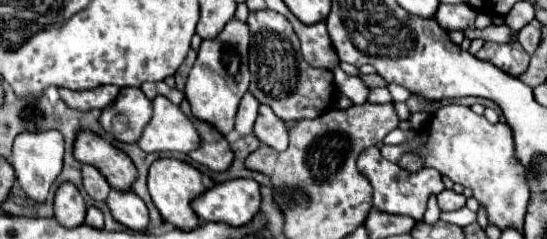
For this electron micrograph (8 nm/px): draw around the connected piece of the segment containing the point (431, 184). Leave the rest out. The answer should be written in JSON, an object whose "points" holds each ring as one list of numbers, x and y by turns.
{"points":[[370,146,366,148,360,158,358,158,358,170,370,178,372,188,374,188,374,198,372,198,372,206,388,212,388,214,402,214,402,216,410,216,416,222,422,220,424,212,426,212,426,202,430,194,438,194,444,190,442,178,438,174,438,170,434,168,422,168,418,170,418,174,406,174,406,170,402,170,398,164,388,162,382,154,380,148]]}

